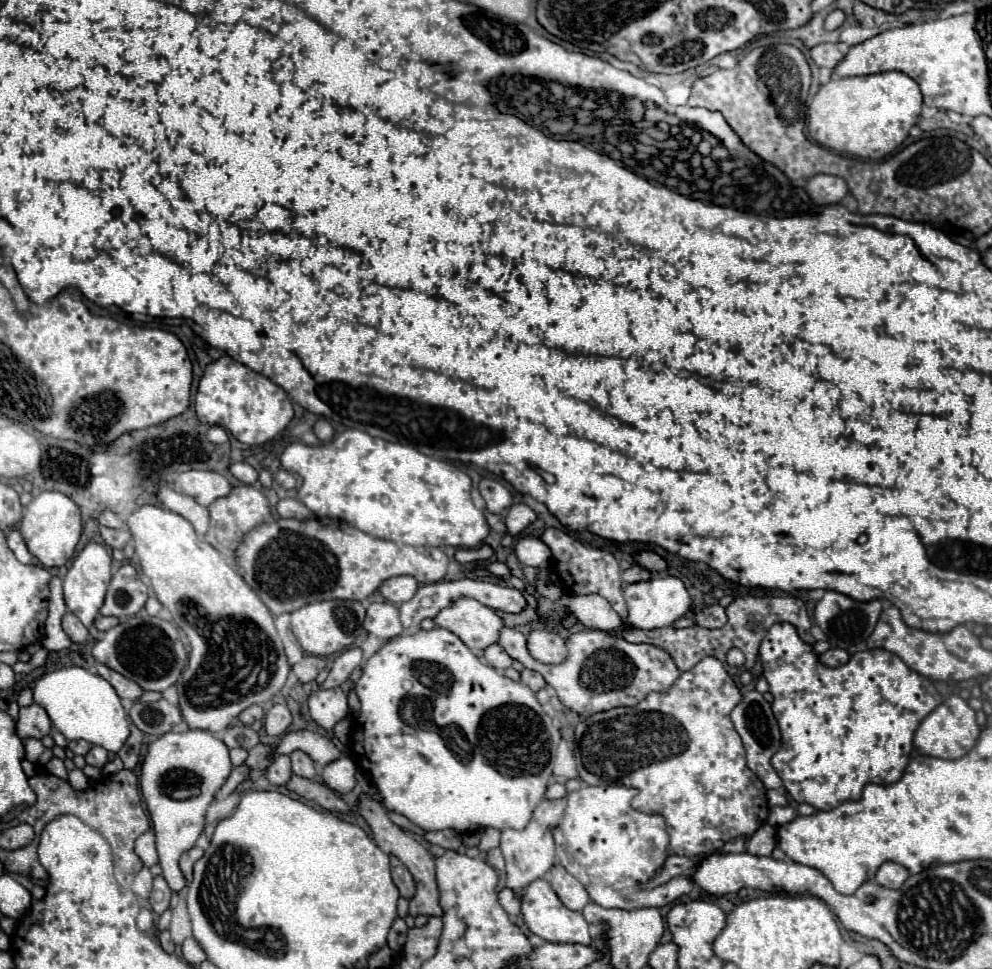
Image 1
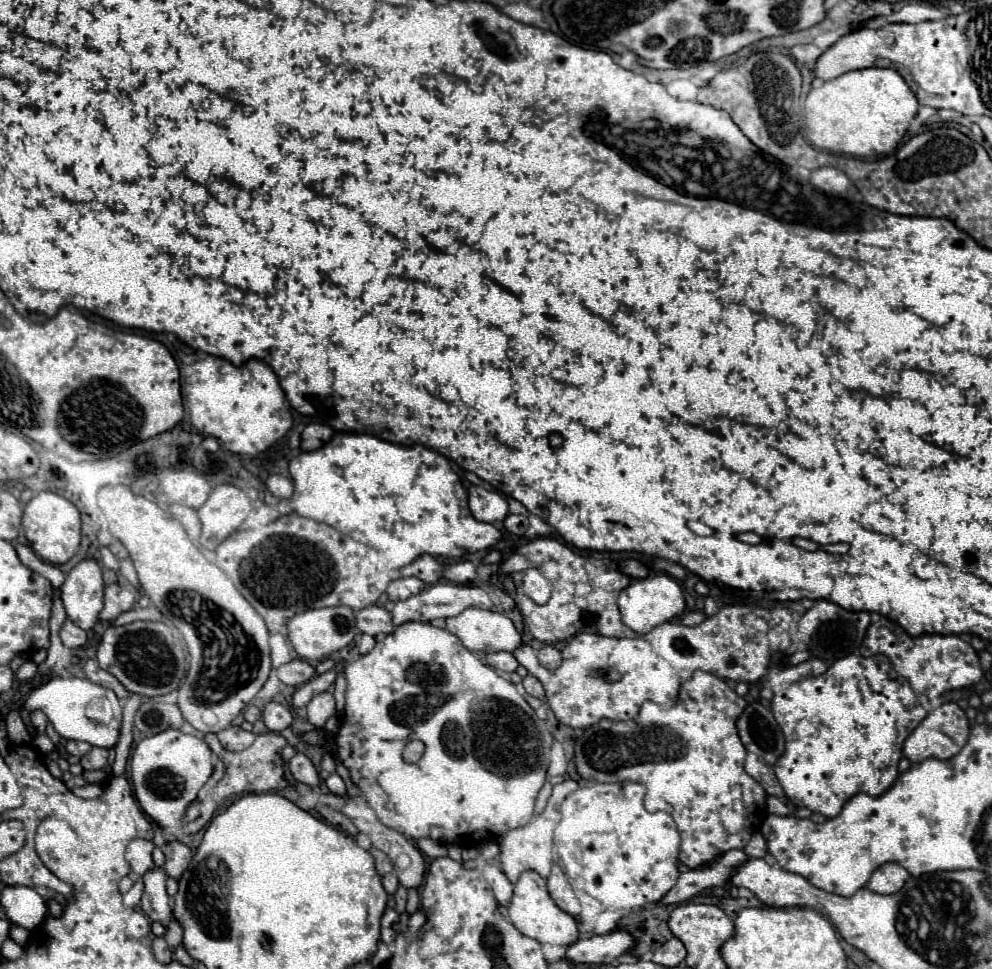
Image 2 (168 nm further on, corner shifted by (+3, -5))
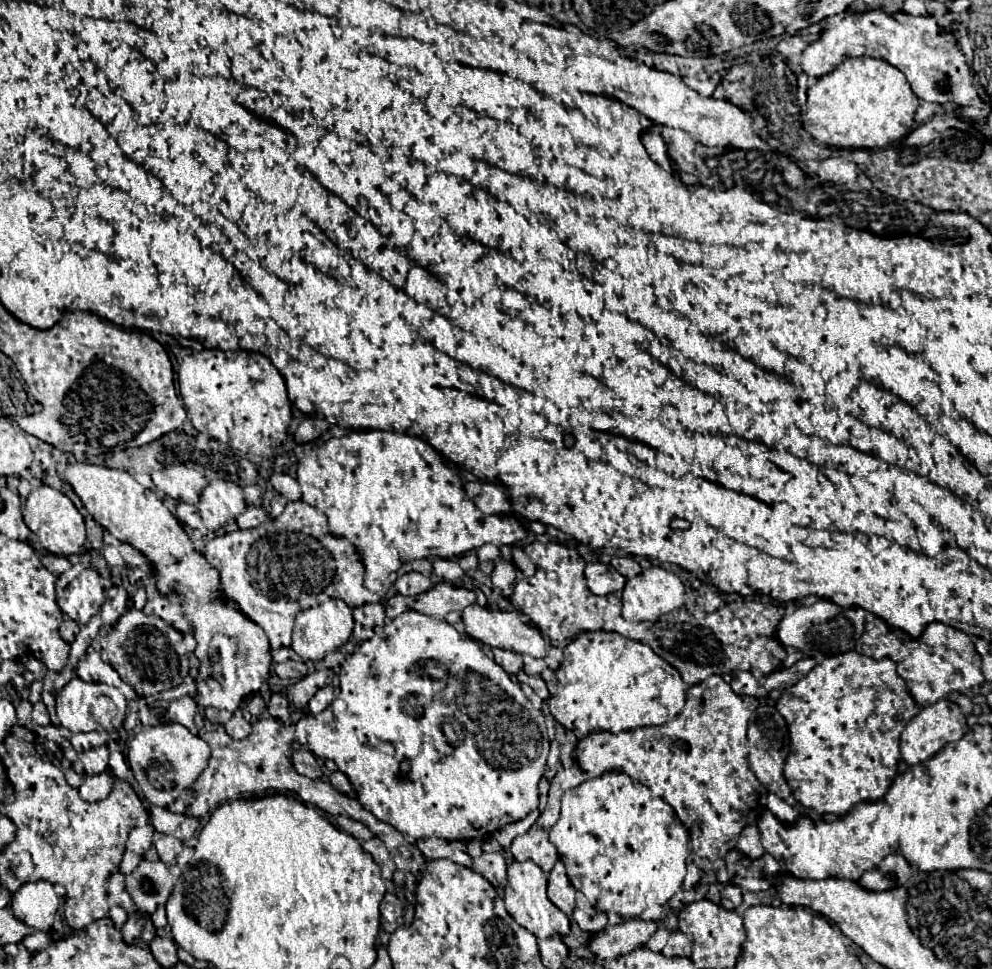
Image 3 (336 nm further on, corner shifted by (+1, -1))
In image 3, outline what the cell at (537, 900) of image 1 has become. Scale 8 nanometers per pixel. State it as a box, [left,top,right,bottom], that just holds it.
[503,861,571,939]

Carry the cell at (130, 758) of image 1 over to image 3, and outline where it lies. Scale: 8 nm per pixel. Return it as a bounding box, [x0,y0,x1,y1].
[79,771,117,801]

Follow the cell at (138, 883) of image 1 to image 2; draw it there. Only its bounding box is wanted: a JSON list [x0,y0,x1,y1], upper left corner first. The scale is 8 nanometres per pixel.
[123,879,143,907]

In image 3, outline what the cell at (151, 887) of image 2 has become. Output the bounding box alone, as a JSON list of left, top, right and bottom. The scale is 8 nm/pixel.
[125,859,173,915]

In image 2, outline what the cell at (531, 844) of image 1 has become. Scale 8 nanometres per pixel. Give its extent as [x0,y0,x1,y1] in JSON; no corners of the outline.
[499,779,577,883]

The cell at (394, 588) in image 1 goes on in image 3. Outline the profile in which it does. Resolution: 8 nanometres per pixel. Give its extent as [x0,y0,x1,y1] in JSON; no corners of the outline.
[395,571,431,597]

